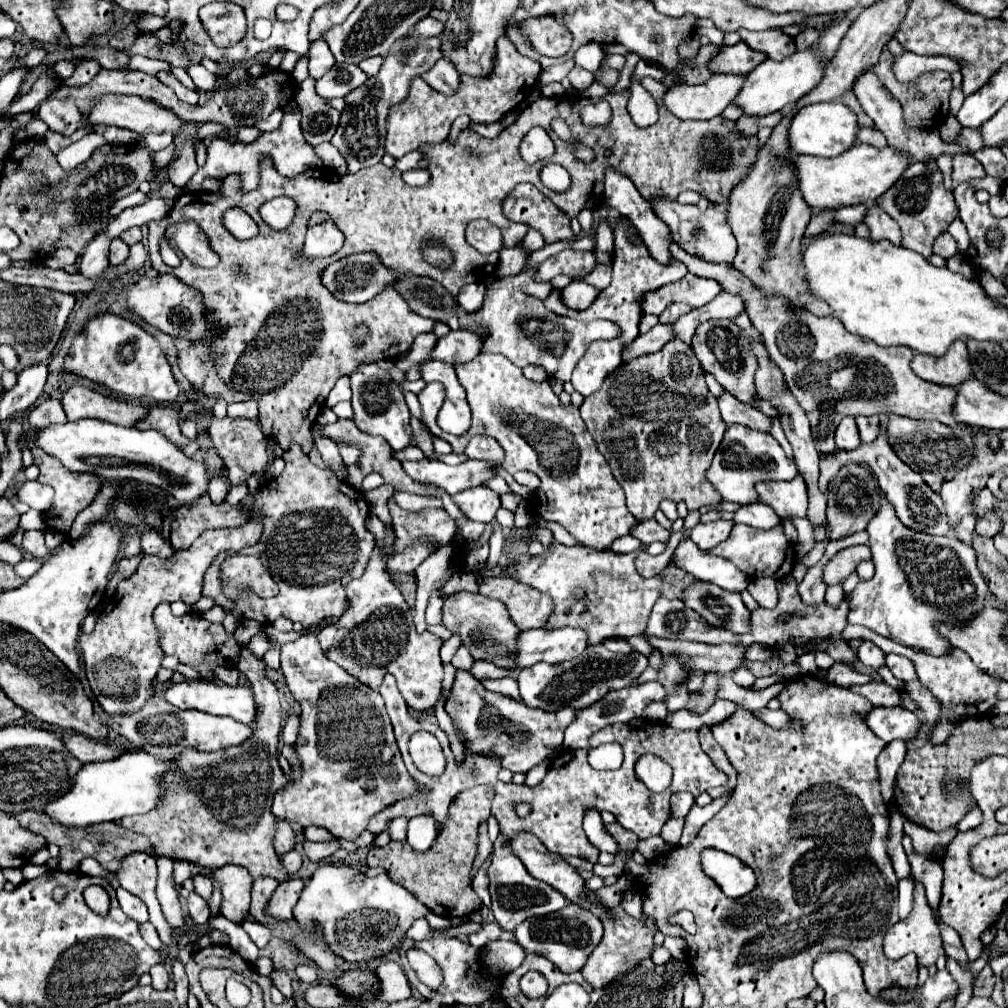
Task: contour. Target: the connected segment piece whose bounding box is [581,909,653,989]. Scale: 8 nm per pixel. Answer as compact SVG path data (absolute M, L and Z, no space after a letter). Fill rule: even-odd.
M615 909L617 915L615 919L607 919L607 917L601 917L603 921L603 927L605 927L605 933L603 933L603 939L601 943L595 947L595 951L589 955L585 967L581 969L583 973L583 979L587 983L591 983L595 989L597 987L605 987L609 985L611 981L615 981L619 975L631 971L633 967L637 967L643 959L649 959L651 957L651 929L647 929L641 921L629 917L623 909Z

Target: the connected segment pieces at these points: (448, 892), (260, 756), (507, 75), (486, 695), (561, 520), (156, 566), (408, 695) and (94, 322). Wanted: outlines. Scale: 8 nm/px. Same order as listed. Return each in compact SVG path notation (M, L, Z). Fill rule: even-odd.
M477 785L459 793L451 807L445 825L439 829L433 847L425 853L419 853L409 847L407 841L389 841L385 847L375 847L367 855L369 867L383 867L387 875L409 889L421 903L425 903L433 913L441 917L467 917L473 911L481 909L481 899L469 885L473 863L477 857L479 845L479 825L489 819L489 809L493 801L493 787Z
M245 647L237 669L249 679L257 699L253 735L245 743L217 753L201 753L187 747L175 757L177 771L173 771L171 783L165 789L165 803L145 815L125 817L117 823L145 835L157 857L183 859L209 869L231 863L245 867L251 877L267 875L285 881L289 875L273 849L277 817L271 813L273 795L289 781L277 761L283 707L277 687L265 679L265 663Z
M501 37L497 41L497 59L495 59L493 73L485 79L461 75L461 89L451 97L437 93L421 77L413 79L409 97L403 103L395 105L389 113L385 151L391 157L399 159L409 151L415 151L425 141L439 143L447 139L451 123L463 113L475 113L475 123L501 121L507 113L511 113L515 107L519 107L519 103L527 99L529 91L537 83L539 73L541 73L541 65L535 59L521 55L509 37Z
M457 669L451 695L445 701L445 711L465 733L465 741L473 751L497 753L503 757L503 769L513 773L527 773L531 767L553 757L555 749L563 745L563 733L573 717L571 707L561 711L531 709L521 701L483 689L471 671Z
M481 353L469 363L457 363L455 373L467 389L473 423L471 429L459 437L441 431L437 413L444 402L444 387L441 383L427 383L419 393L421 423L435 437L449 441L457 455L463 453L473 435L495 437L505 449L505 471L531 471L541 479L535 495L535 513L563 525L579 545L605 551L615 539L631 533L637 521L625 507L621 485L615 481L605 457L597 451L579 409L575 405L563 405L551 391L549 381L537 383L526 379L522 370L501 353ZM531 395L535 395L535 401Z
M253 519L243 527L203 531L189 549L177 551L169 559L145 555L137 573L117 587L115 595L101 609L93 633L83 633L79 637L89 685L99 705L107 713L139 711L153 695L153 681L163 659L163 651L159 647L159 629L153 623L153 609L159 603L173 601L195 605L201 599L205 569L215 561L215 557L221 551L241 551L243 547L255 545L261 537L261 529L261 519Z
M383 549L371 553L363 577L353 579L345 591L351 607L337 621L325 625L317 635L325 655L371 689L377 689L383 675L391 673L397 679L403 699L413 711L421 713L433 707L443 681L443 665L439 657L443 639L429 631L417 633L413 613L387 571Z
M109 313L95 317L85 325L85 331L73 341L63 369L133 399L149 397L157 403L171 403L179 395L179 385L163 351L159 349L159 343L139 325Z

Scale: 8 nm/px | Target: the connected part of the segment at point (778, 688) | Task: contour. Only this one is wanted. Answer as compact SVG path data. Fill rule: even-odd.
M721 673L721 691L717 691L717 697L729 699L749 711L761 711L783 690L783 685L784 683L777 683L765 689L743 689L737 687L729 675Z

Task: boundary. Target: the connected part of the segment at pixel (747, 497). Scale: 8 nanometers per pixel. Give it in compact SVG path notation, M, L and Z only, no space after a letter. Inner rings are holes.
M729 425L723 441L715 453L715 459L707 471L709 483L715 487L715 491L723 500L745 505L757 501L755 483L767 481L767 479L793 479L797 475L795 463L791 463L781 445L763 431L745 427L745 425Z

